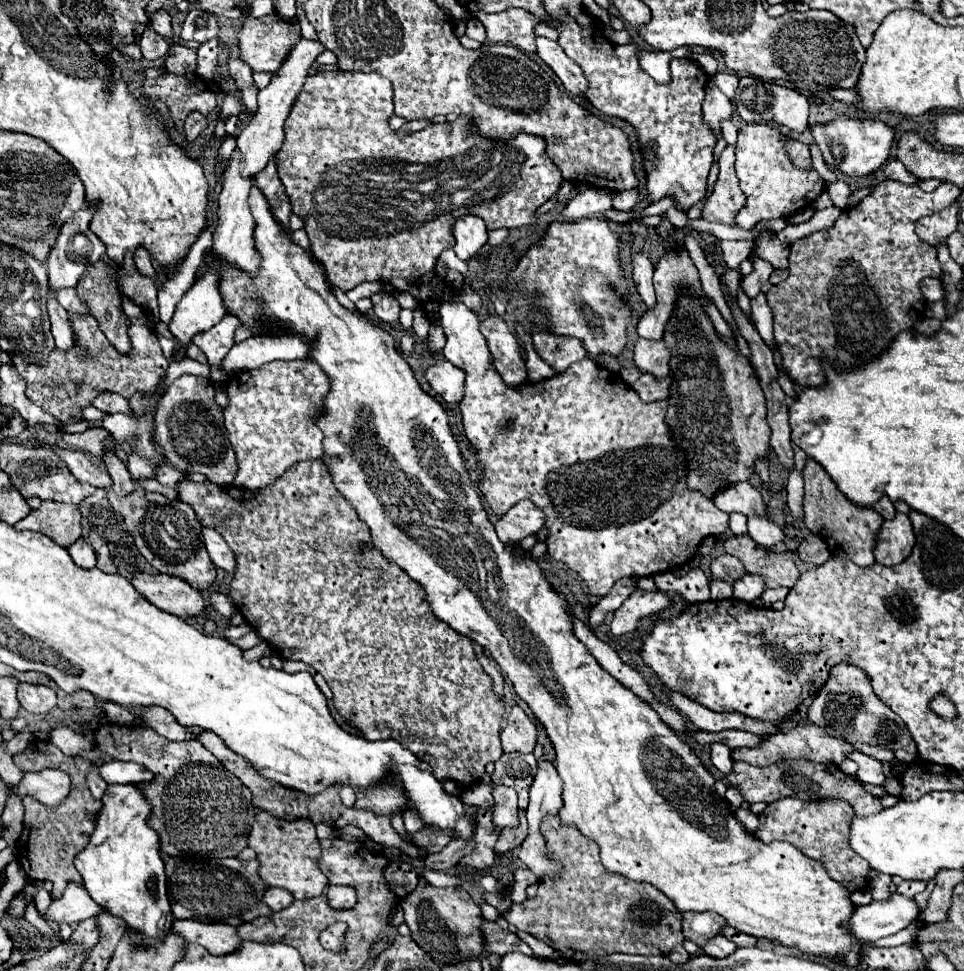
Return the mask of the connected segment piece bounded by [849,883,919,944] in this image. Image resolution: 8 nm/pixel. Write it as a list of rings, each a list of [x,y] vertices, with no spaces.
[[[891,883],[891,896],[887,900],[873,900],[867,906],[859,906],[851,918],[851,932],[859,938],[875,944],[879,938],[891,936],[907,928],[919,916],[919,906],[913,898],[901,896],[897,886]]]

